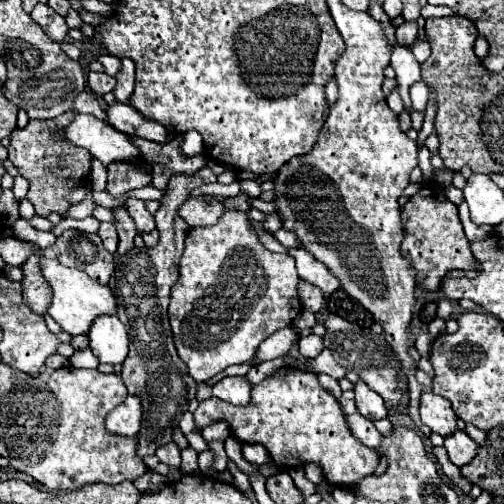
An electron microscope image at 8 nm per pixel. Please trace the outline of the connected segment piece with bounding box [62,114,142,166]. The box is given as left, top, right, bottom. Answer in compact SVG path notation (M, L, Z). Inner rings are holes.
M74 114L72 122L62 130L62 136L68 142L86 148L104 166L108 166L114 160L142 158L138 148L132 146L132 142L128 142L128 138L122 132L118 132L114 126L102 122L96 116Z

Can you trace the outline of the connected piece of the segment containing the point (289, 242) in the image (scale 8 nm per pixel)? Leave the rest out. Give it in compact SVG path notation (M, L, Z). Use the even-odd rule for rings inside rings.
M284 228L276 230L272 236L274 236L282 246L286 246L286 248L290 248L290 246L298 248L298 238L294 238L294 234L292 234L292 232L286 232Z

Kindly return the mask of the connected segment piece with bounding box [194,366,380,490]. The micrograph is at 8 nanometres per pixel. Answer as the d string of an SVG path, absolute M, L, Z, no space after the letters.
M284 366L252 388L252 398L246 406L234 406L212 396L202 400L194 412L194 422L198 422L196 430L220 420L230 426L238 442L262 444L272 462L282 470L318 464L326 482L334 488L354 488L362 478L370 476L380 462L380 456L350 432L342 406L318 384L316 374L310 370Z

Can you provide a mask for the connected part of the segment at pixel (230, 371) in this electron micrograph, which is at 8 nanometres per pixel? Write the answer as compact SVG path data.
M252 360L241 365L229 366L224 371L220 372L220 374L217 374L216 376L214 376L214 378L208 380L206 383L209 386L213 387L216 382L219 382L226 376L245 376L254 366L255 364Z

